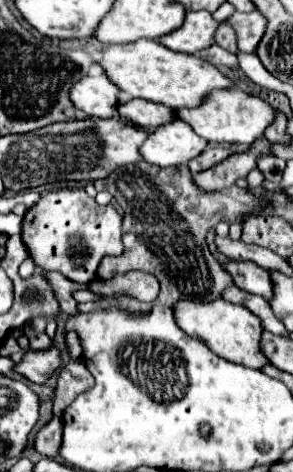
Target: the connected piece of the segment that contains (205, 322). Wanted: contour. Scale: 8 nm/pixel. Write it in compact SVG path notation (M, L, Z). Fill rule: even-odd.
M222 298L214 302L196 302L196 300L178 300L174 304L174 320L178 328L182 328L188 336L202 340L214 354L222 356L224 360L230 360L234 364L242 364L248 368L260 370L268 360L260 352L258 340L262 334L260 320L246 308L234 306Z

